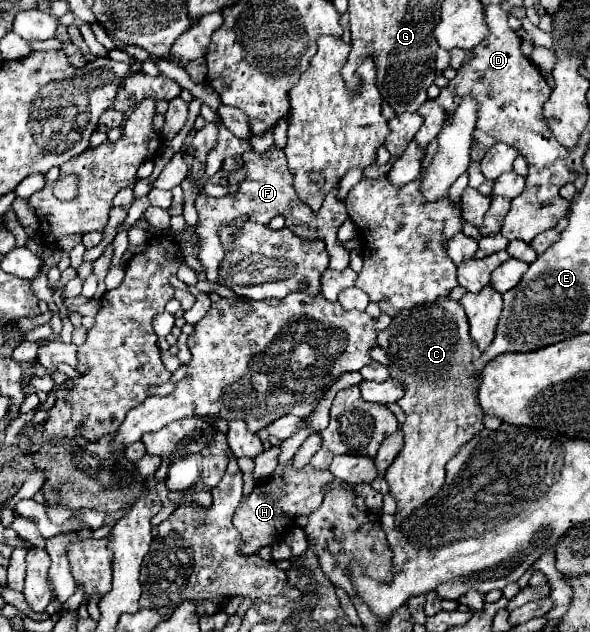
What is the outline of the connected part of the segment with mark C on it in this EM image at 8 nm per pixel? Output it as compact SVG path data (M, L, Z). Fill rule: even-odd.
M440 299L440 309L436 309L434 302L432 307L425 305L398 313L392 319L392 323L384 331L380 331L378 345L390 357L390 365L388 365L390 375L396 381L400 381L406 391L406 395L398 401L398 405L406 415L406 421L400 425L400 431L404 435L404 445L396 455L394 463L390 465L390 469L386 471L384 479L390 485L390 493L398 501L398 511L396 511L398 517L408 517L416 507L424 505L436 493L436 489L440 489L440 485L444 483L444 465L456 455L456 449L468 443L476 435L476 431L484 429L482 409L476 399L476 387L480 385L480 377L476 377L472 385L464 385L464 377L468 377L468 369L472 369L472 361L480 355L480 351L470 337L468 319L462 305L452 299Z

